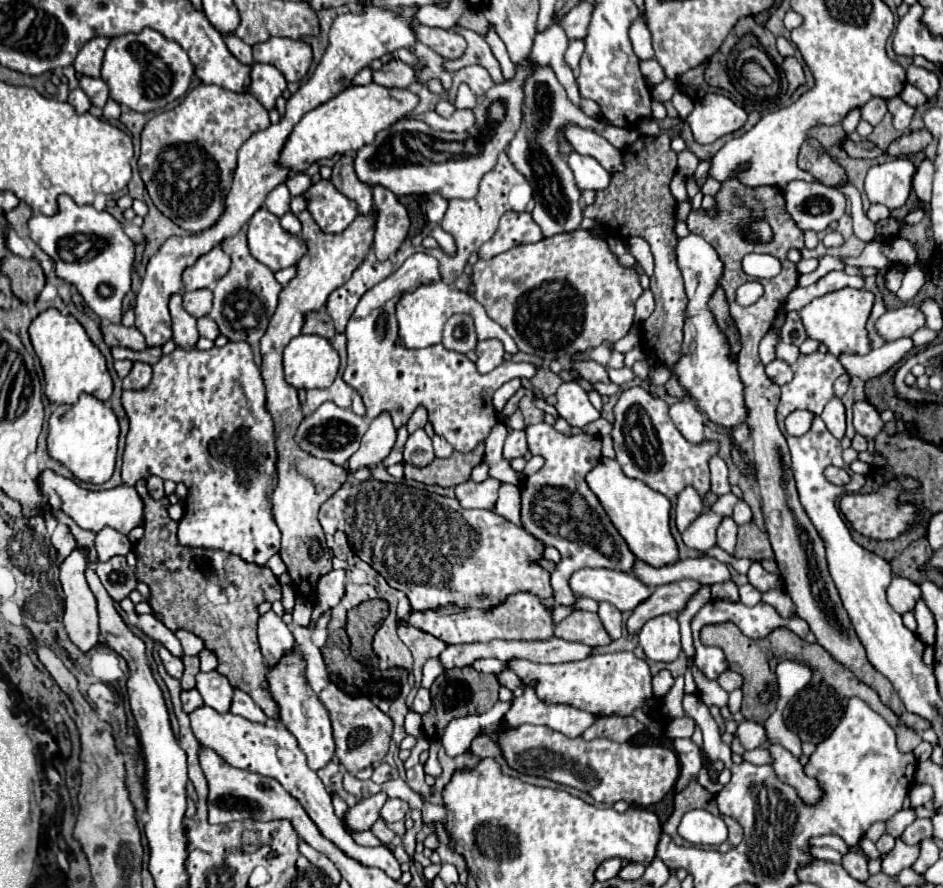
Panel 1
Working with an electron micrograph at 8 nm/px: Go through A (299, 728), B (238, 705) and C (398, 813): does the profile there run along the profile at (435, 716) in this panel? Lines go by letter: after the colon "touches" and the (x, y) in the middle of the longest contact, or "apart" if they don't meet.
A: apart
B: apart
C: apart

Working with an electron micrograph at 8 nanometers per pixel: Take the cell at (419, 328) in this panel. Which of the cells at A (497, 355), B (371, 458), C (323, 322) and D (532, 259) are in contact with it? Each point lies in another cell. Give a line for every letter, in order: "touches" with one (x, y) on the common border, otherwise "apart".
A: touches (495, 338)
B: apart
C: apart
D: touches (496, 322)

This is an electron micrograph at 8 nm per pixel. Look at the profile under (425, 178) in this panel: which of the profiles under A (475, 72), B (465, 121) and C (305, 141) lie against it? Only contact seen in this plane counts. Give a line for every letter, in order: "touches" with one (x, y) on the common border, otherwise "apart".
A: touches (486, 91)
B: touches (445, 130)
C: touches (381, 130)

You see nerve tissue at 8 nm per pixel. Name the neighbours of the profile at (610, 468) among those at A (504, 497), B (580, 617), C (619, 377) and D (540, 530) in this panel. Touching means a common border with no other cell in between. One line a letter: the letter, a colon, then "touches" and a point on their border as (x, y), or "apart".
A: apart
B: apart
C: apart
D: touches (604, 510)

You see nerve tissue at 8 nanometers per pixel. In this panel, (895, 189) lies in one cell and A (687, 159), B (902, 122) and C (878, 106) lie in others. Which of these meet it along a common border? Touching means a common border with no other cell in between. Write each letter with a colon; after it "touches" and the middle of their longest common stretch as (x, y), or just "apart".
A: apart
B: apart
C: apart

